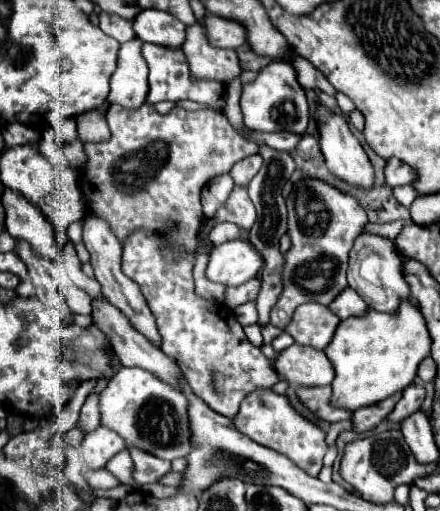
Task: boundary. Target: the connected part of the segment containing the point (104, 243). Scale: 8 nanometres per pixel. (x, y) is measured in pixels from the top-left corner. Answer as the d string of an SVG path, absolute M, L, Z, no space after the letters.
M88 214L84 218L84 228L82 228L82 242L86 246L86 250L92 256L92 266L94 266L94 276L96 280L102 284L102 292L106 294L108 302L112 306L116 306L126 318L128 322L142 334L146 336L154 346L160 346L162 338L158 334L158 326L156 326L156 318L152 316L146 300L142 298L142 292L138 290L136 282L132 282L130 278L126 278L126 274L122 274L120 268L120 256L122 256L122 244L118 242L118 238L114 238L110 226L106 226L106 222L102 222L100 218L94 218L94 214Z

